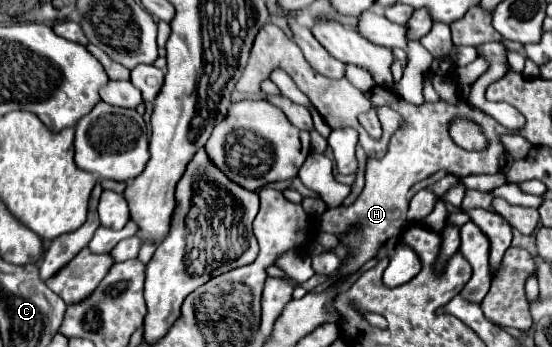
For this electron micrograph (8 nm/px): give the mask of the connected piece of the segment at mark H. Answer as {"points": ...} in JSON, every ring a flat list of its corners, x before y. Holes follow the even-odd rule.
{"points":[[385,87,373,88,373,91,365,93,367,97,371,97,373,107,367,113,359,115,359,123,363,125,363,129,373,137,379,139,381,137,381,123,377,117,377,108,388,105,407,121,407,125,403,129,399,129,389,143,389,151,383,159,379,159,377,163,369,163,369,171,365,173,367,183,365,189,361,191,361,195,357,197,357,201,349,207,335,207,335,209,327,209,319,219,317,219,317,227,319,231,331,233,335,235,347,249,345,259,341,261,337,275,339,281,349,279,353,273,357,273,369,259,375,259,379,249,385,245,387,239,401,235,405,221,407,221,407,191,413,183,427,179,429,175,433,175,435,171,447,171,451,175,469,175,469,173,497,173,499,169,499,155,505,151,503,145,499,143,499,135,501,133,509,133,501,123,497,123,493,117,487,117,485,113,479,113,479,109,467,105,465,101,461,101,459,105,449,105,445,101,439,103,423,103,423,105,411,105,405,103,403,99,398,99,392,92],[455,117,467,117,471,121,475,121,483,135,489,139,487,141,487,149,483,151,467,151,461,149,459,145,455,145,455,141,449,135,449,127,451,121]]}

